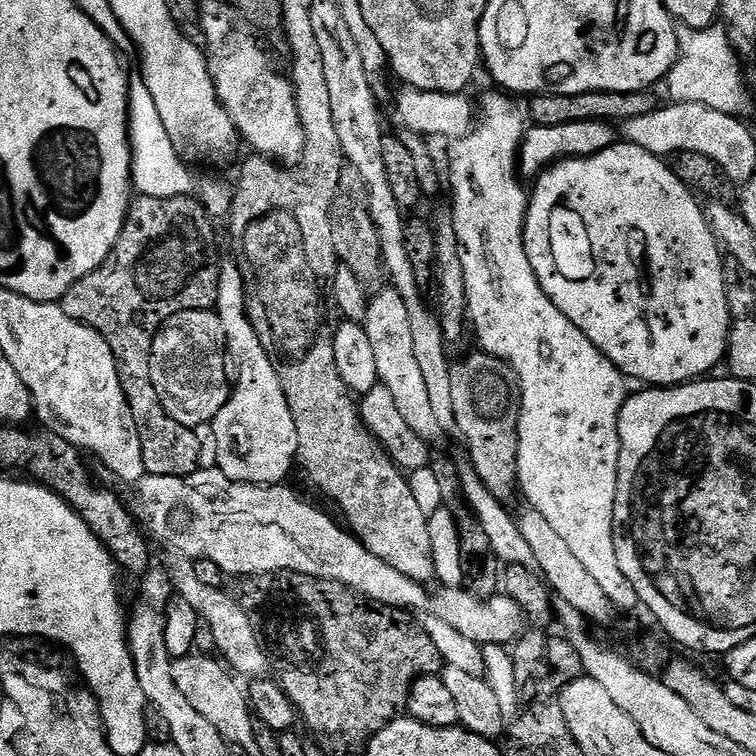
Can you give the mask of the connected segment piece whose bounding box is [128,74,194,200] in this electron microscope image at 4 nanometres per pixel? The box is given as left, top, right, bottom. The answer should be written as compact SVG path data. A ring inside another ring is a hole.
M139 74L128 78L128 140L132 143L132 182L139 195L165 200L187 196L193 191L194 180L192 184L189 165L174 150L174 142L170 142L170 134L166 134L166 126L162 126L158 106L154 106L154 98L150 90L146 90L146 82Z

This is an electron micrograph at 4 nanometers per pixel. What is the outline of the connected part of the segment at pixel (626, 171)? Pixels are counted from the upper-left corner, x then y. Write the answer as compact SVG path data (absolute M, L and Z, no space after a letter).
M617 142L611 148L602 150L593 156L578 156L570 160L561 160L559 164L553 164L551 168L541 172L539 176L535 177L534 184L536 184L536 189L531 189L528 202L528 215L524 217L524 245L526 246L526 258L530 258L530 266L534 266L534 274L538 278L542 290L550 298L550 302L554 302L554 306L558 306L558 310L562 310L562 314L566 314L566 318L570 318L570 322L574 322L574 326L578 326L582 330L582 334L586 334L586 338L590 338L590 342L594 342L594 346L598 346L598 350L603 356L610 362L614 362L614 366L619 372L623 372L625 377L631 378L633 381L635 381L634 379L645 380L645 385L648 386L675 386L707 377L711 373L708 371L719 360L721 363L725 359L728 350L728 330L733 319L726 306L726 286L722 282L722 270L724 269L725 257L722 255L721 245L716 239L716 233L708 225L708 217L705 209L702 207L701 201L694 195L692 189L687 188L672 173L671 167L661 157L650 154L646 149L639 148L627 142Z

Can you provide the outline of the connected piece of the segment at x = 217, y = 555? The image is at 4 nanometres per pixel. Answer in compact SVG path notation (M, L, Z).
M217 467L200 468L189 476L145 475L138 485L140 491L138 520L155 543L157 540L158 543L173 548L176 551L173 553L177 557L193 562L197 560L215 562L216 565L222 566L222 570L229 577L247 578L267 572L297 572L338 582L391 608L442 618L442 622L447 622L453 630L458 630L458 634L470 638L470 642L481 646L486 644L511 646L524 635L526 631L524 611L518 606L518 602L514 602L514 598L497 594L488 600L479 600L473 594L466 592L463 587L441 587L440 592L431 596L425 585L406 578L406 574L398 574L398 570L386 566L382 558L374 558L374 554L370 554L370 550L366 550L366 546L355 536L339 523L336 525L326 513L319 512L312 504L307 504L294 489L288 487L284 484L265 486L234 482L226 478L226 474L222 474Z

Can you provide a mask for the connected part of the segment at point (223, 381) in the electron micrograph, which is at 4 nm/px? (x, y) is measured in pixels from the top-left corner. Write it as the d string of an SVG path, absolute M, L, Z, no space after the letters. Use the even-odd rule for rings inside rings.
M186 310L171 316L164 327L156 331L154 346L150 350L150 382L154 382L158 402L162 402L166 414L170 414L174 422L182 422L182 426L193 430L211 424L218 410L226 406L230 391L230 364L226 359L222 318L218 318L214 310Z

